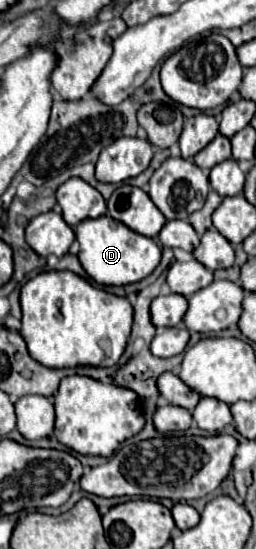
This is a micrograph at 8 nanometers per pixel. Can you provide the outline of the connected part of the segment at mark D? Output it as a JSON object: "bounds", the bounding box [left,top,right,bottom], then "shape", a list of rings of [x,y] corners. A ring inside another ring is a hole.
{"bounds":[75,215,161,285],"shape":[[[109,215],[97,219],[85,219],[75,227],[75,237],[81,245],[79,261],[87,275],[99,285],[129,285],[145,279],[161,261],[161,247],[127,225],[111,219]]]}

